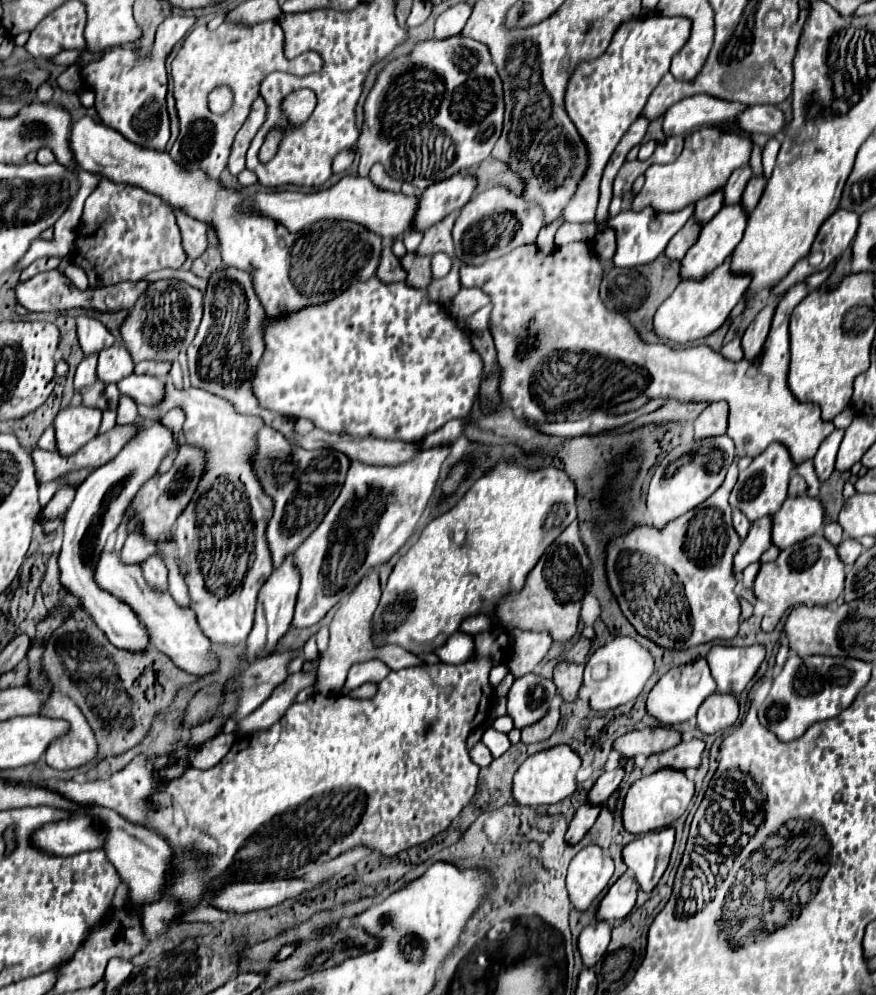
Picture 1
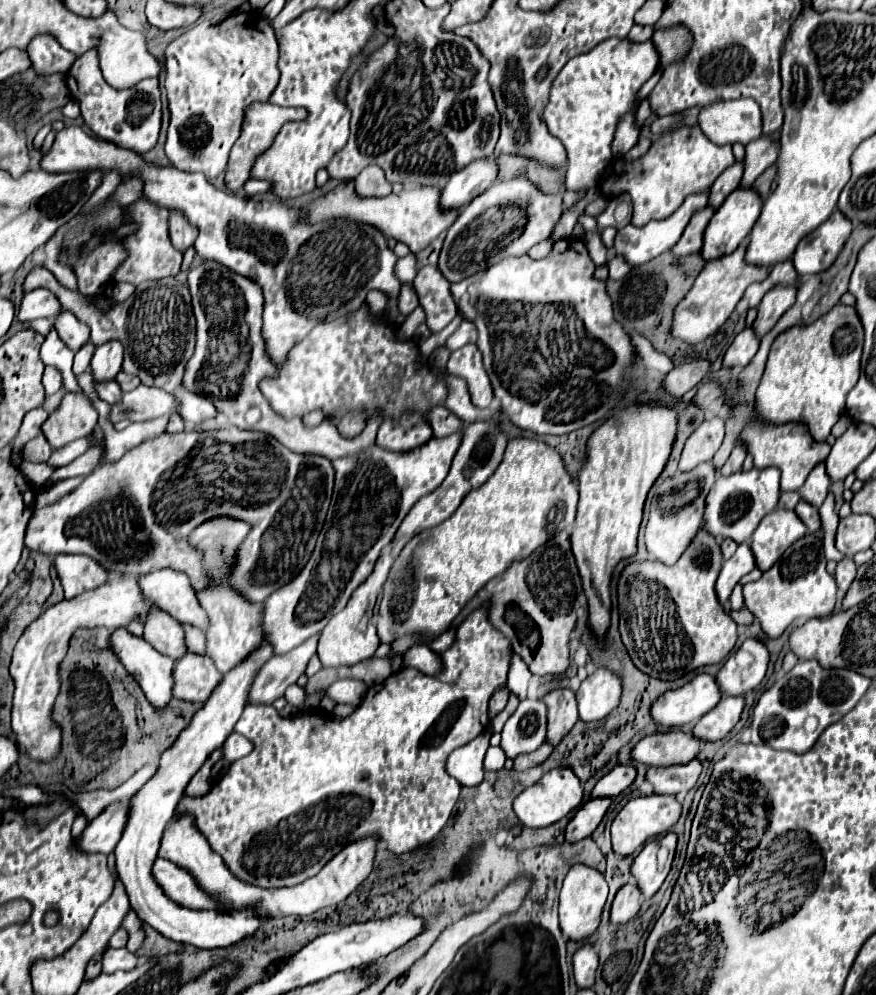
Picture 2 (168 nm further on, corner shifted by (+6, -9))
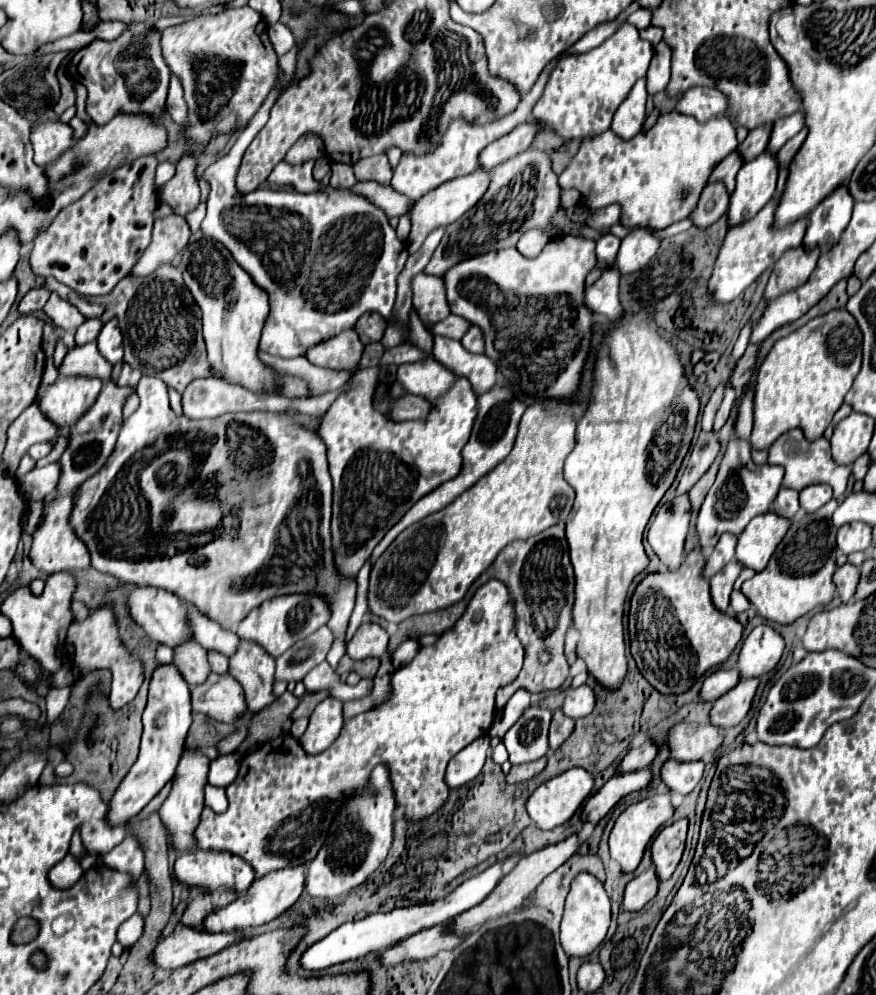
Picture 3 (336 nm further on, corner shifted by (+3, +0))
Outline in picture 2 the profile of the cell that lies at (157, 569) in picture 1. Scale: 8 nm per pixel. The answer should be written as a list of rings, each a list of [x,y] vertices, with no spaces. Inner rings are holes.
[[[153,608],[145,622],[145,640],[161,654],[179,660],[187,652],[185,632],[181,624],[171,624],[171,616],[161,608]]]

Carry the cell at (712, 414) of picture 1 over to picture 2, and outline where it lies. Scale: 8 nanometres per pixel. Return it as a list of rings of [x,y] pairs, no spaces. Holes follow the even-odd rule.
[[[713,416],[709,420],[705,420],[685,442],[683,454],[681,454],[681,462],[679,462],[679,472],[689,472],[691,468],[695,468],[697,464],[709,462],[715,452],[719,450],[721,442],[723,442],[723,420]]]

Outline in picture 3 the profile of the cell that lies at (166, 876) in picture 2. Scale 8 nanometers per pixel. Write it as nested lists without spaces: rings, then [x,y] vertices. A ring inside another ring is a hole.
[[[190,851],[190,853],[182,853],[176,857],[176,863],[174,863],[174,875],[176,879],[190,887],[190,889],[200,889],[200,891],[216,891],[216,889],[228,889],[228,891],[234,891],[236,895],[244,893],[250,883],[254,881],[254,869],[244,861],[244,859],[238,859],[236,855],[230,855],[230,853],[214,853],[214,851]]]

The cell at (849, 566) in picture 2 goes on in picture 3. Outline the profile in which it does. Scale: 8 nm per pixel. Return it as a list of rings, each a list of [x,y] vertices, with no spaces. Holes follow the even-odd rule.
[[[844,563],[842,567],[836,569],[834,573],[834,583],[838,587],[838,595],[842,597],[842,603],[848,603],[856,591],[860,579],[860,569],[852,563]]]

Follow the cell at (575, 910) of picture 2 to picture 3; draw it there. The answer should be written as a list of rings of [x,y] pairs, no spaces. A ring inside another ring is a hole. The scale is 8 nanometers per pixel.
[[[580,871],[570,885],[566,905],[564,905],[564,917],[560,927],[560,943],[566,951],[566,955],[590,955],[606,937],[610,925],[610,901],[606,895],[604,885],[588,871]]]

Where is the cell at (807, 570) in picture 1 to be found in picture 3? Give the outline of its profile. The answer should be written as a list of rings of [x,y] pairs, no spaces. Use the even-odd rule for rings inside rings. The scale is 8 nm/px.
[[[830,501],[816,513],[794,521],[766,569],[742,583],[742,593],[764,619],[788,625],[816,605],[828,605],[832,601],[836,593],[836,585],[832,581],[836,571],[836,527],[830,519],[834,509],[836,501]]]

